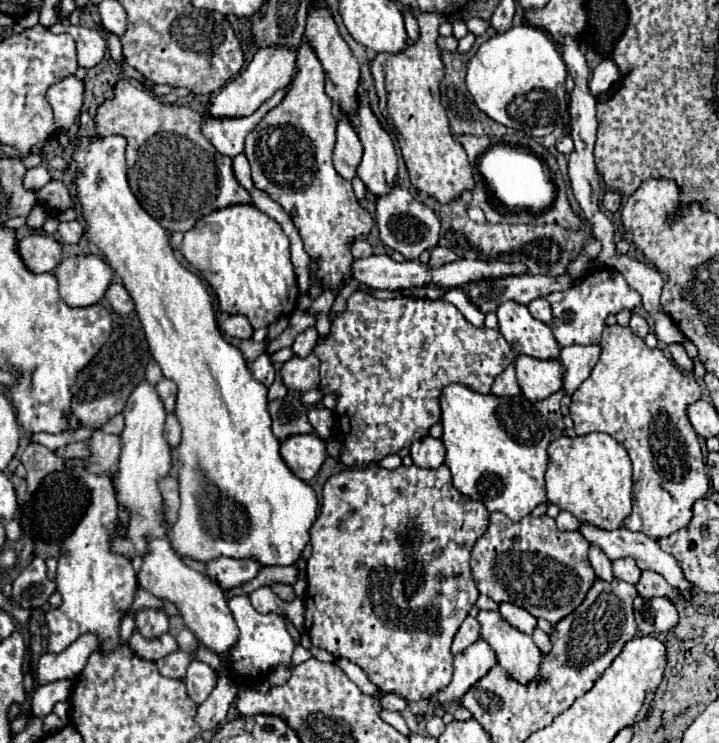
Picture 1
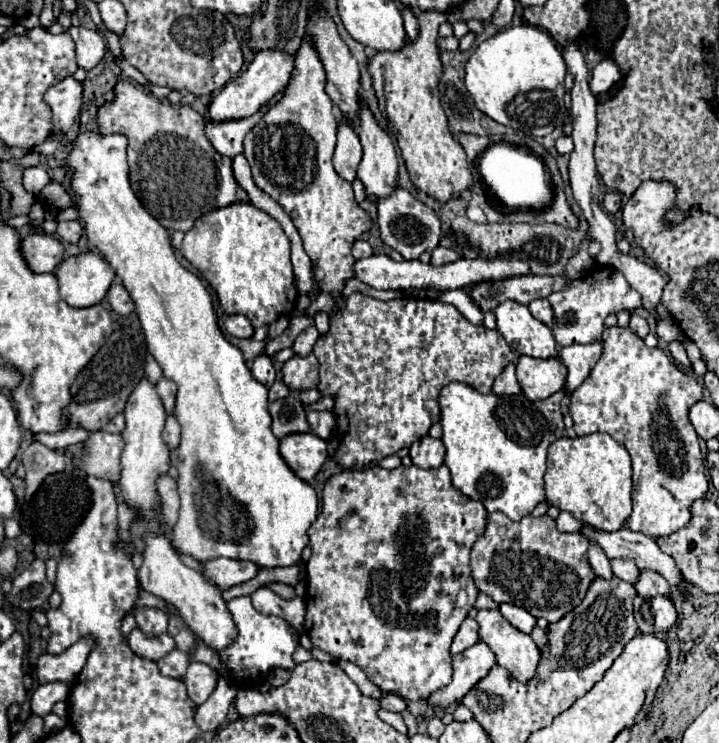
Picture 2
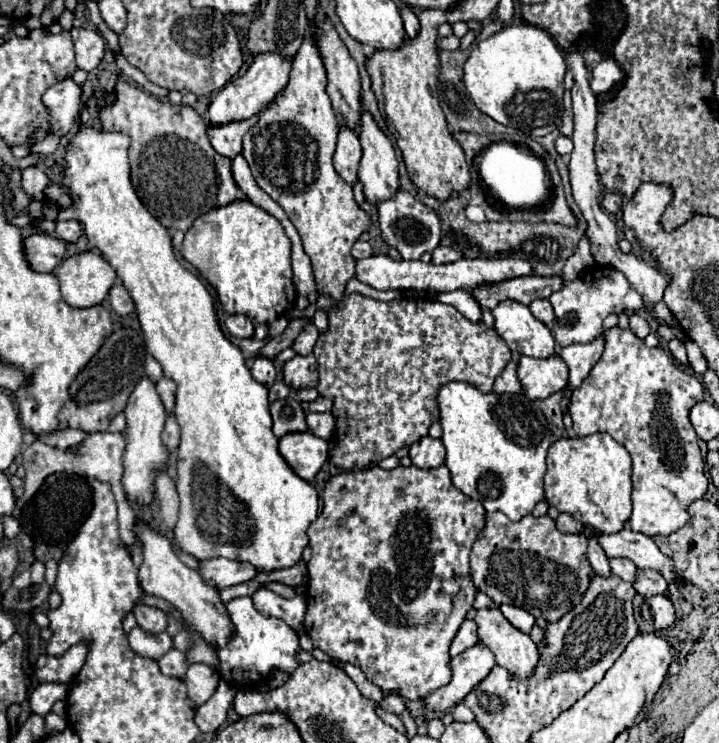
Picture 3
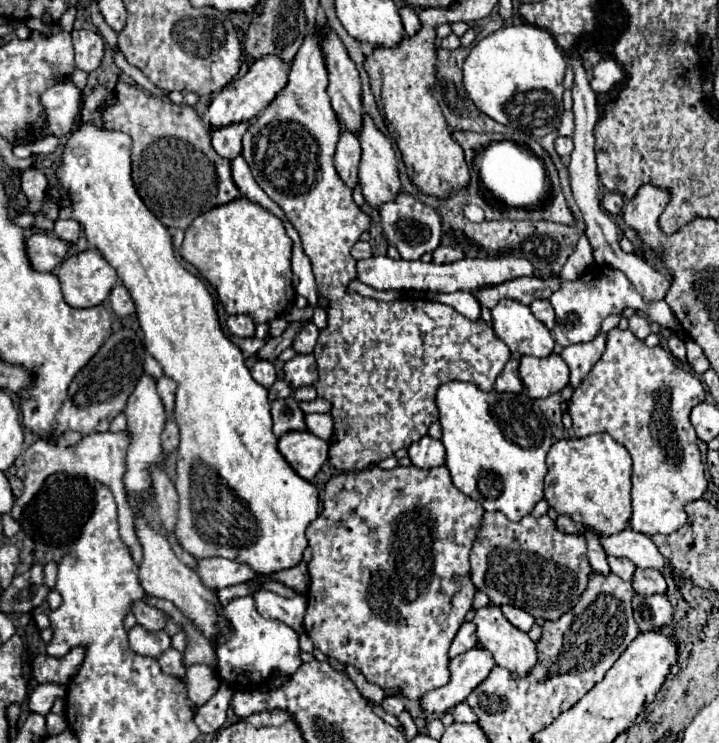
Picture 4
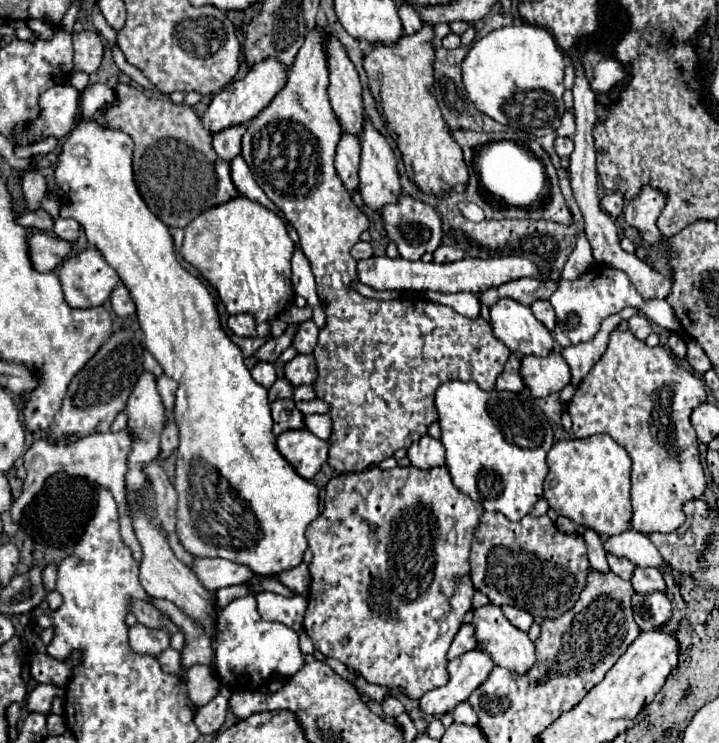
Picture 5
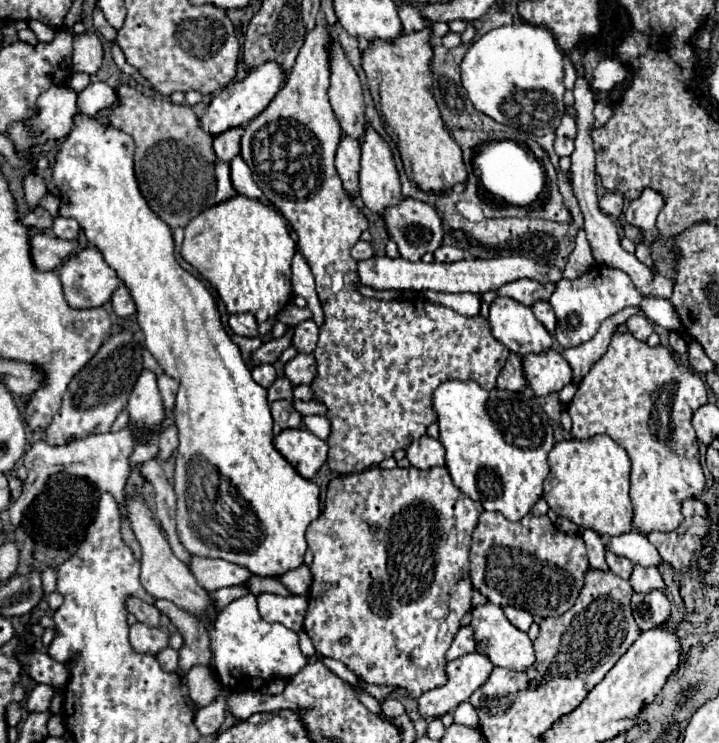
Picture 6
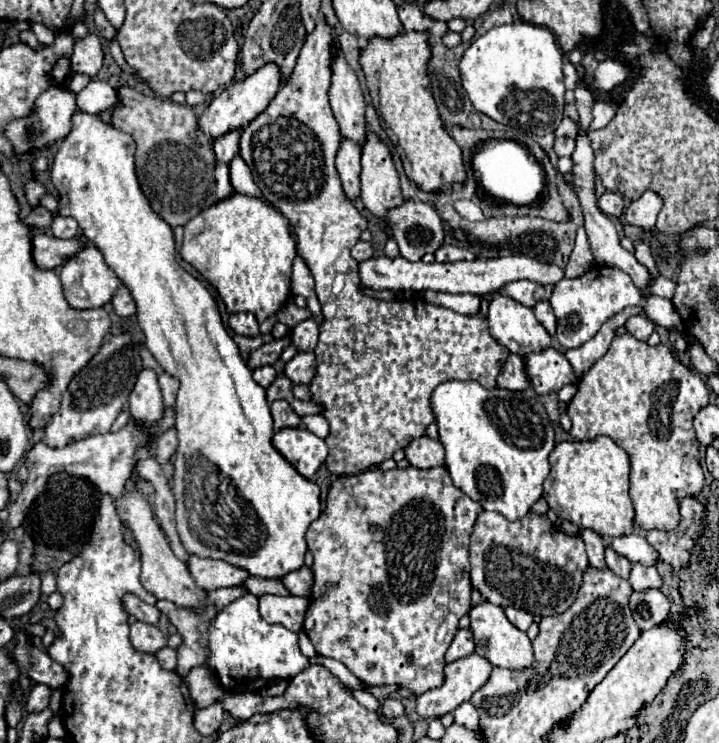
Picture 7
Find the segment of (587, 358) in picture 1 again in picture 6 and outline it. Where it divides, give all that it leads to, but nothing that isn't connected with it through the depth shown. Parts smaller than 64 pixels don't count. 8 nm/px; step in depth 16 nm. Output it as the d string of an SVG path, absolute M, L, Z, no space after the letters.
M638 306L624 308L616 316L610 316L600 326L598 334L592 340L588 340L588 342L584 342L584 344L580 344L576 348L564 350L564 358L568 360L568 364L574 370L574 384L578 384L580 378L592 368L592 364L596 364L596 360L600 360L604 356L604 352L608 350L608 344L610 344L610 336L618 330L618 326L622 326L630 316L634 316L638 312L640 312Z

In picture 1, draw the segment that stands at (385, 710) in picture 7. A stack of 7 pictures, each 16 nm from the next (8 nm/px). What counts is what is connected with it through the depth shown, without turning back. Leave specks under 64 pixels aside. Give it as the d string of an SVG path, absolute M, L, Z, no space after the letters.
M382 694L380 704L384 710L392 710L392 712L402 712L406 708L406 700L398 694Z

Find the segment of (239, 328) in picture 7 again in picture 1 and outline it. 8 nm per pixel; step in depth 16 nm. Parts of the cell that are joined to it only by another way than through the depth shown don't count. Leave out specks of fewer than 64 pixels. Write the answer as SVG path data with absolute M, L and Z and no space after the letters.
M228 316L222 322L222 328L228 336L234 336L234 338L252 338L252 332L254 332L246 316Z

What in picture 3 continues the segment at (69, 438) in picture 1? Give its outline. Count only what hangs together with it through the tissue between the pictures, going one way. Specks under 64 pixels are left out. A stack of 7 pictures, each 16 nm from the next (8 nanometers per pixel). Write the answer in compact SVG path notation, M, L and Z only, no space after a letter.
M64 430L60 434L42 434L40 440L46 442L48 446L60 446L60 448L68 448L72 444L78 444L86 434L80 430Z

